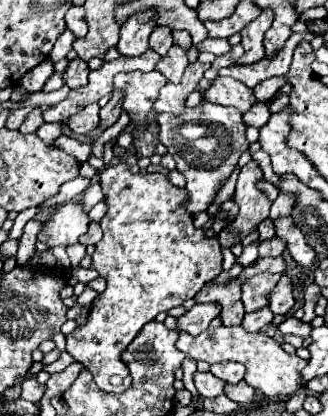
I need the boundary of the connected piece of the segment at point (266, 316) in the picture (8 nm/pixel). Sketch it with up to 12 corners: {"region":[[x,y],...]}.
{"region":[[262,311],[246,313],[242,327],[248,333],[258,333],[272,323],[274,313]]}

